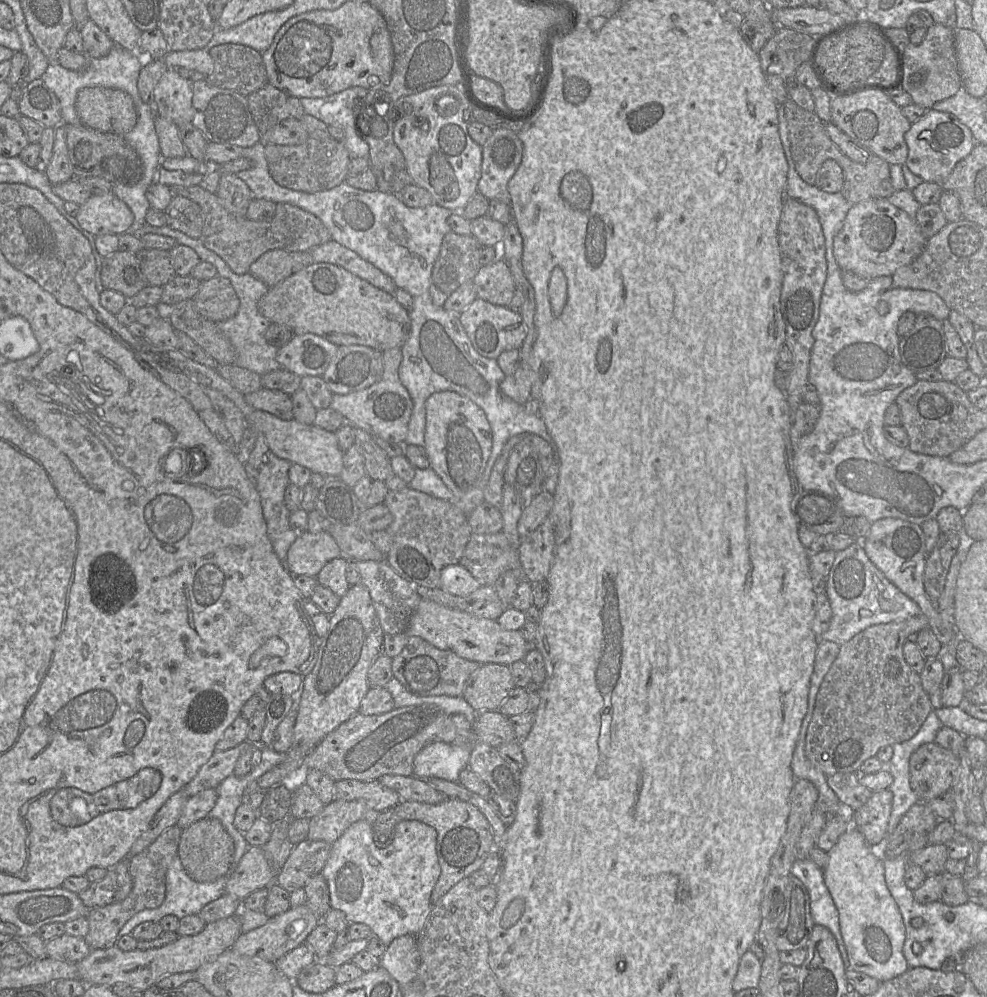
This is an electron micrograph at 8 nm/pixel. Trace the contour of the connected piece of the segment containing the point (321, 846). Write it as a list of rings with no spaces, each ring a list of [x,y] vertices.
[[[303,840],[293,847],[275,883],[289,893],[303,889],[312,876],[322,872],[330,851],[331,844],[325,841]]]

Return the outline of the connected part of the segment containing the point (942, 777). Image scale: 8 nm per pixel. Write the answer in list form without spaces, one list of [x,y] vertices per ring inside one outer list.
[[[937,743],[921,745],[910,756],[910,785],[919,801],[950,791],[957,776],[960,759]]]

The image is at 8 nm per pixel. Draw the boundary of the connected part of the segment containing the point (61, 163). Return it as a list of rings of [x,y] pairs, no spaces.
[[[57,125],[52,158],[45,170],[52,185],[64,183],[73,179],[73,169],[67,149],[67,125]]]

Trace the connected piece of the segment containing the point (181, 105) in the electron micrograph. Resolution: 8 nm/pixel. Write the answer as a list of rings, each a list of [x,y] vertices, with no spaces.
[[[168,69],[154,89],[156,115],[176,125],[192,123],[194,115],[192,83],[181,77],[176,69]]]

